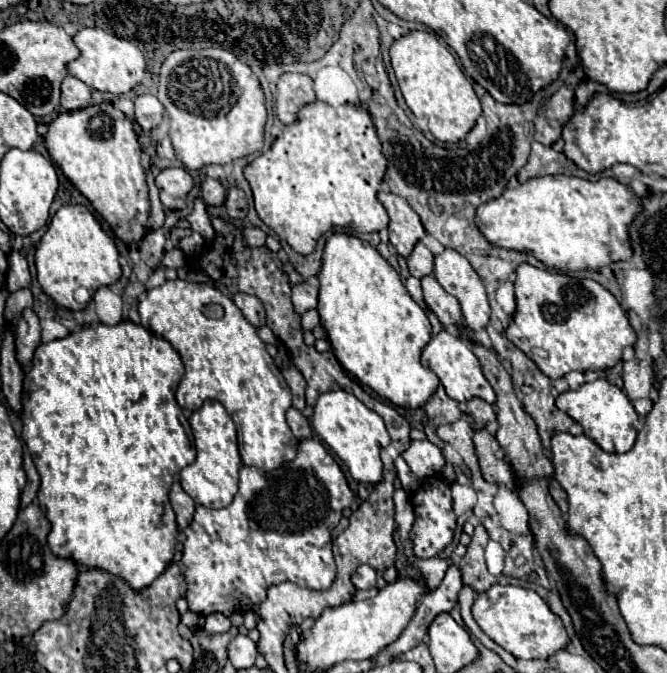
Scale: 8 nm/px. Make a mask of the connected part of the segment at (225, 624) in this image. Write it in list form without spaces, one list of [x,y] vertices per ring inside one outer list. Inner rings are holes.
[[[212,613],[206,617],[206,623],[204,623],[204,629],[210,631],[210,633],[224,633],[230,629],[230,619],[222,613]]]

